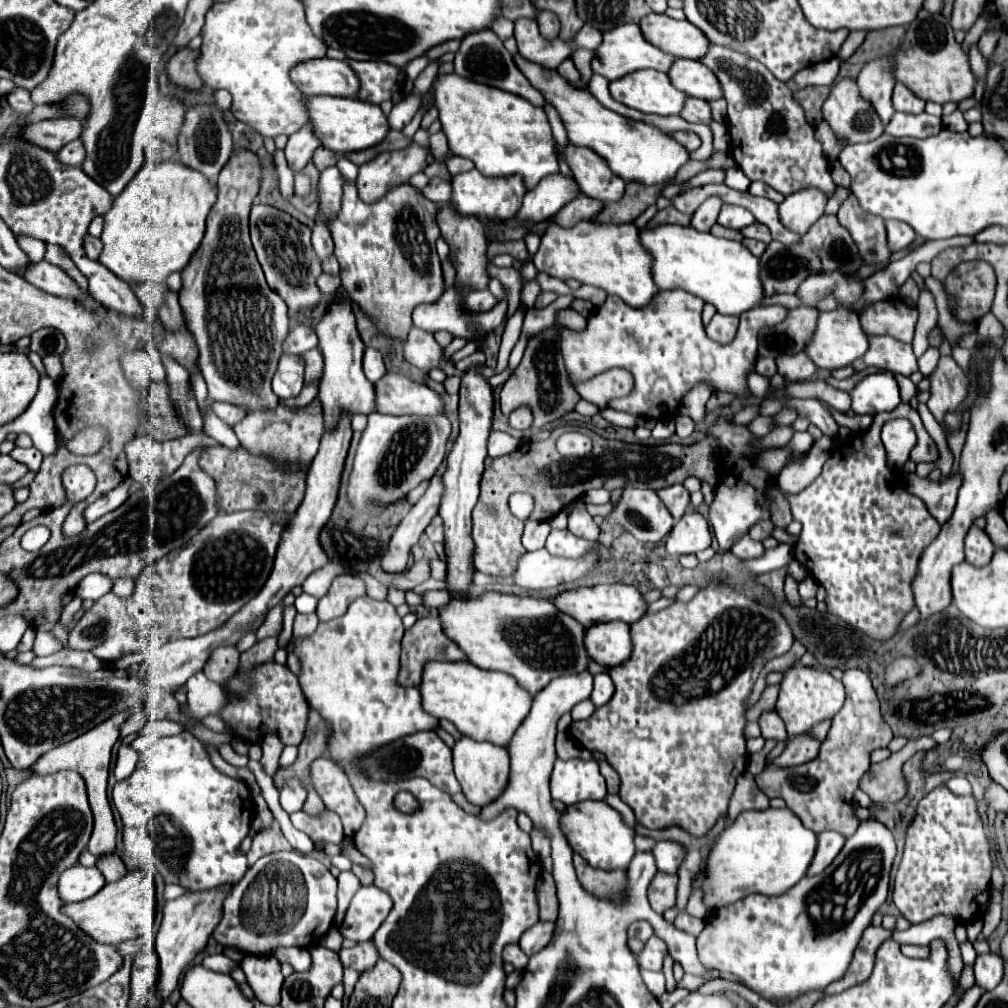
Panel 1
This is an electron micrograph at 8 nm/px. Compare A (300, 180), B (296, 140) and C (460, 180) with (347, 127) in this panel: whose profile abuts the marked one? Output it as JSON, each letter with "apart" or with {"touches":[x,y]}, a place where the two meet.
{"A":"apart","B":{"touches":[316,133]},"C":"apart"}

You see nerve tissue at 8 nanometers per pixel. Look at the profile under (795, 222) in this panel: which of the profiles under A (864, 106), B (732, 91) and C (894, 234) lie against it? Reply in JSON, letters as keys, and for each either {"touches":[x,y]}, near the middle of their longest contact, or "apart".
{"A":"apart","B":{"touches":[809,188]},"C":"apart"}

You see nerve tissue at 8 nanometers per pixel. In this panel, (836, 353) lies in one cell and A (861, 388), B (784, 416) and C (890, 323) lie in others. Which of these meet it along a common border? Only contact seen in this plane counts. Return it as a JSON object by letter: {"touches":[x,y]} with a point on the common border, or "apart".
{"A":"apart","B":"apart","C":{"touches":[862,327]}}

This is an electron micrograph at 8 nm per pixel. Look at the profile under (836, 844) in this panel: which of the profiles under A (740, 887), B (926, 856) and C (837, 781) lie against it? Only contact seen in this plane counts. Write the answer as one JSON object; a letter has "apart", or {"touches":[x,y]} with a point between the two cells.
{"A":{"touches":[814,855]},"B":"apart","C":{"touches":[835,831]}}

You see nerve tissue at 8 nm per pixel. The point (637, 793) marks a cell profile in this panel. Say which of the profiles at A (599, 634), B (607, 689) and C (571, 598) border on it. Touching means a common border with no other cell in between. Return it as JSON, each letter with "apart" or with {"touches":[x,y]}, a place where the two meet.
{"A":{"touches":[632,651]},"B":{"touches":[613,692]},"C":{"touches":[639,620]}}

